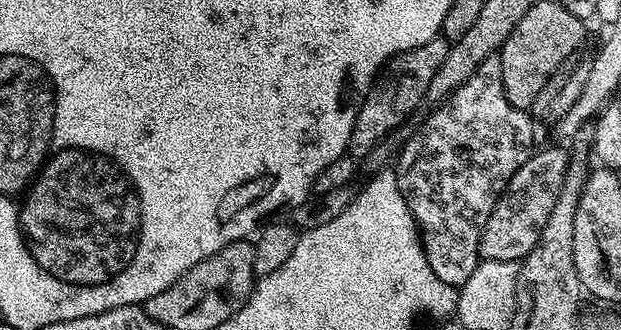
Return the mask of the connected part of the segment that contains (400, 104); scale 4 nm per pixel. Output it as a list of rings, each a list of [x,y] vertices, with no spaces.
[[[438,36],[427,40],[427,44],[419,44],[419,48],[411,48],[389,59],[383,76],[378,77],[373,87],[365,93],[359,112],[355,116],[355,128],[351,128],[348,149],[354,159],[368,159],[373,151],[386,141],[385,137],[400,122],[407,121],[416,112],[421,101],[426,101],[431,80],[435,77],[435,72],[443,68],[443,60],[447,60],[449,47],[450,43],[444,37]]]

